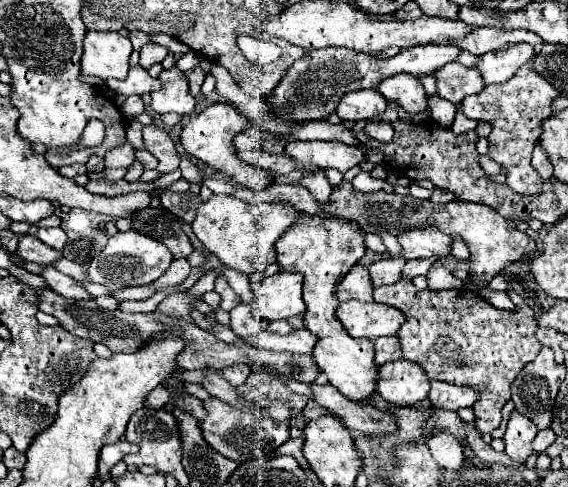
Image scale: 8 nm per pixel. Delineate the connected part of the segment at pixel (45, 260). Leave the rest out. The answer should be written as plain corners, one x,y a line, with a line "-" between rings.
30,234
20,236
16,254
20,254
20,258
24,258
24,260
32,260
32,262
38,262
38,264
54,264
56,260
64,258
62,252
46,246
36,236
30,236

